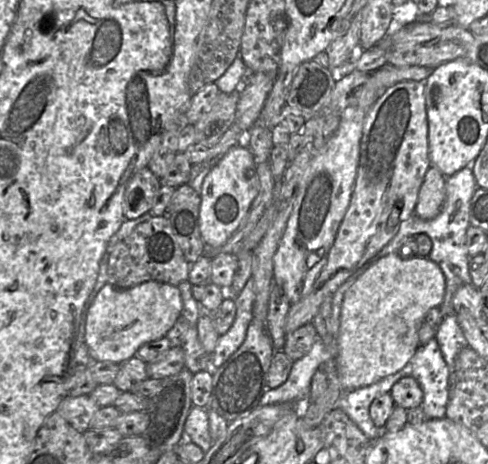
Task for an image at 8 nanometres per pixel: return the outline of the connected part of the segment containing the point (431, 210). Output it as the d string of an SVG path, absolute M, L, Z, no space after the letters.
M435 166L428 169L421 185L415 214L423 220L435 218L441 211L446 198L446 176Z

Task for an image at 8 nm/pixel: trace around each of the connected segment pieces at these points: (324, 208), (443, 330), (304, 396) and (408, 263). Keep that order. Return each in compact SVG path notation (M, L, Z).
M387 63L372 72L360 92L358 105L342 113L335 135L321 151L314 152L273 257L273 277L282 286L291 304L300 301L311 290L327 261L349 206L357 176L363 122L368 109L389 87L404 80L424 82L433 69L426 66L396 67Z
M456 313L450 314L442 320L437 327L435 339L451 372L454 369L458 353L461 349L468 346Z
M316 334L310 351L294 361L287 380L279 387L269 389L260 399L259 406L277 403L310 403L311 382L315 372L331 357L323 341Z
M391 253L376 261L358 276L346 291L340 314L338 354L335 358L339 380L344 391L369 386L406 366L419 347L418 331L427 312L440 307L446 289L445 276L437 263L415 255L402 258Z

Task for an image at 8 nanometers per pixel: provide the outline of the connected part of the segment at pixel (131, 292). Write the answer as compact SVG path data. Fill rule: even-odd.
M152 280L129 289L118 289L106 283L100 289L88 310L85 343L94 360L120 364L137 355L138 349L145 343L165 337L181 316L182 309L183 302L177 286Z

